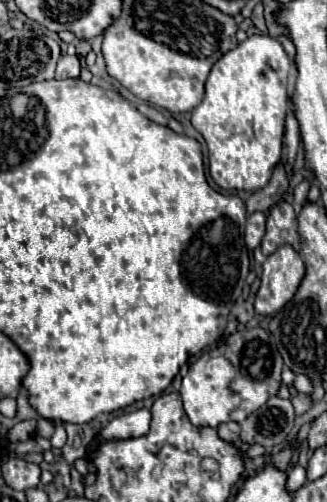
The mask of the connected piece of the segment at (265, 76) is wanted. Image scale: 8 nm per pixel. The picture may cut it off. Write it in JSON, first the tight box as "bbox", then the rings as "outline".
{"bbox":[191,35,296,191],"outline":[[[253,35],[253,37],[249,37],[247,41],[239,43],[233,51],[225,53],[225,55],[213,65],[213,69],[211,69],[211,73],[209,73],[209,79],[207,79],[207,83],[205,83],[205,97],[203,97],[203,101],[193,109],[191,125],[193,125],[193,127],[205,137],[205,141],[207,141],[207,149],[209,149],[209,173],[211,173],[211,179],[213,179],[221,189],[225,189],[225,191],[257,191],[257,189],[263,189],[263,187],[269,183],[269,179],[271,179],[275,167],[281,163],[283,133],[285,133],[285,115],[287,115],[287,111],[289,111],[289,95],[287,95],[287,91],[285,91],[285,87],[281,85],[281,82],[287,85],[287,90],[293,90],[295,79],[296,69],[293,62],[287,56],[281,43],[279,43],[277,39],[271,39],[269,35]]]}

